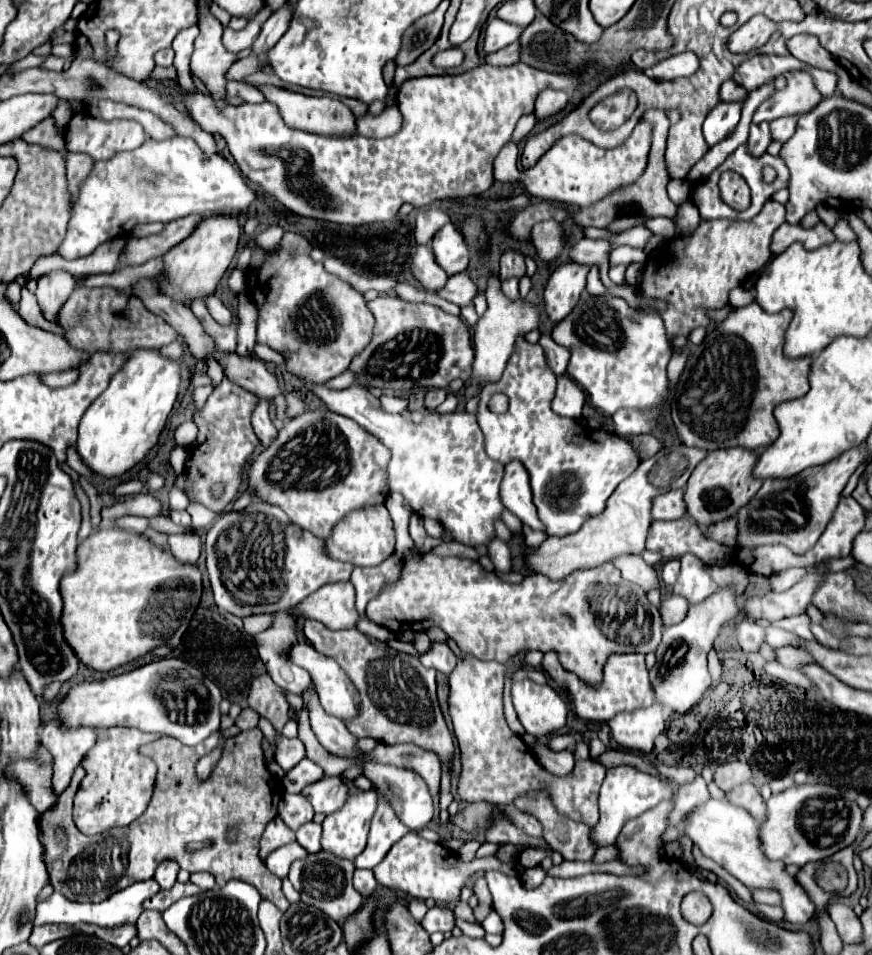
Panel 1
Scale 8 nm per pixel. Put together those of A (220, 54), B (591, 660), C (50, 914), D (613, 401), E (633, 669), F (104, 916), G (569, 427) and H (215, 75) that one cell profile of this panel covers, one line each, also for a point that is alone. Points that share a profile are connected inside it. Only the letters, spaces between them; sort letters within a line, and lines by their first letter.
A H
B
C F
D
E
G

